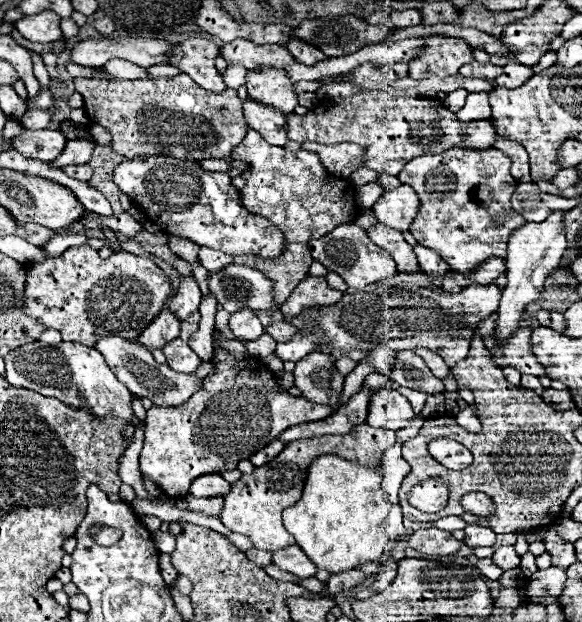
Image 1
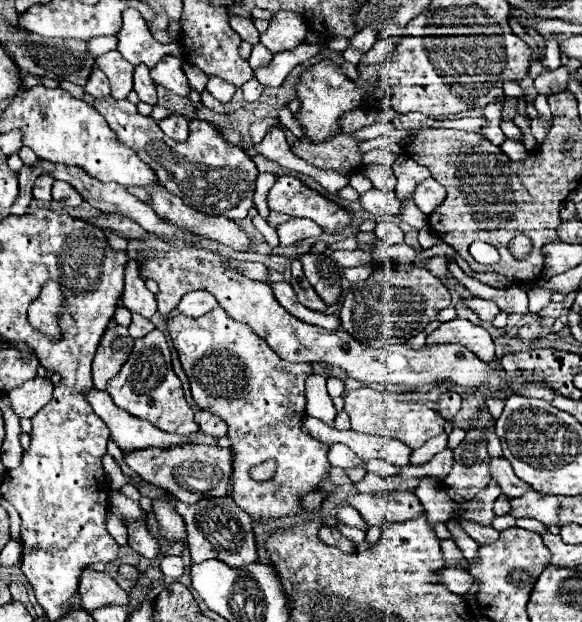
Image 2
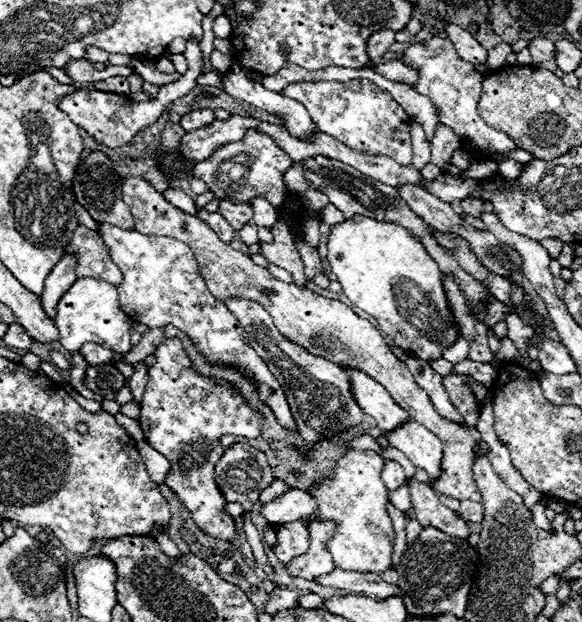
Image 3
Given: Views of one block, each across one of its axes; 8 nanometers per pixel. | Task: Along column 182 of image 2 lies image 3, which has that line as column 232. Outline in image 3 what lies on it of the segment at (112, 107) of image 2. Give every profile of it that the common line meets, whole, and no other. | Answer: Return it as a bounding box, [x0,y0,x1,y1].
[194,130,322,280]

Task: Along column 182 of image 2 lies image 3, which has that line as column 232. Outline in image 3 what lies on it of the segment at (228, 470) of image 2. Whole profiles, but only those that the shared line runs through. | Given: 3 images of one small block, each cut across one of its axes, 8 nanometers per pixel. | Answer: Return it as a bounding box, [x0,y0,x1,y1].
[214,444,274,514]

